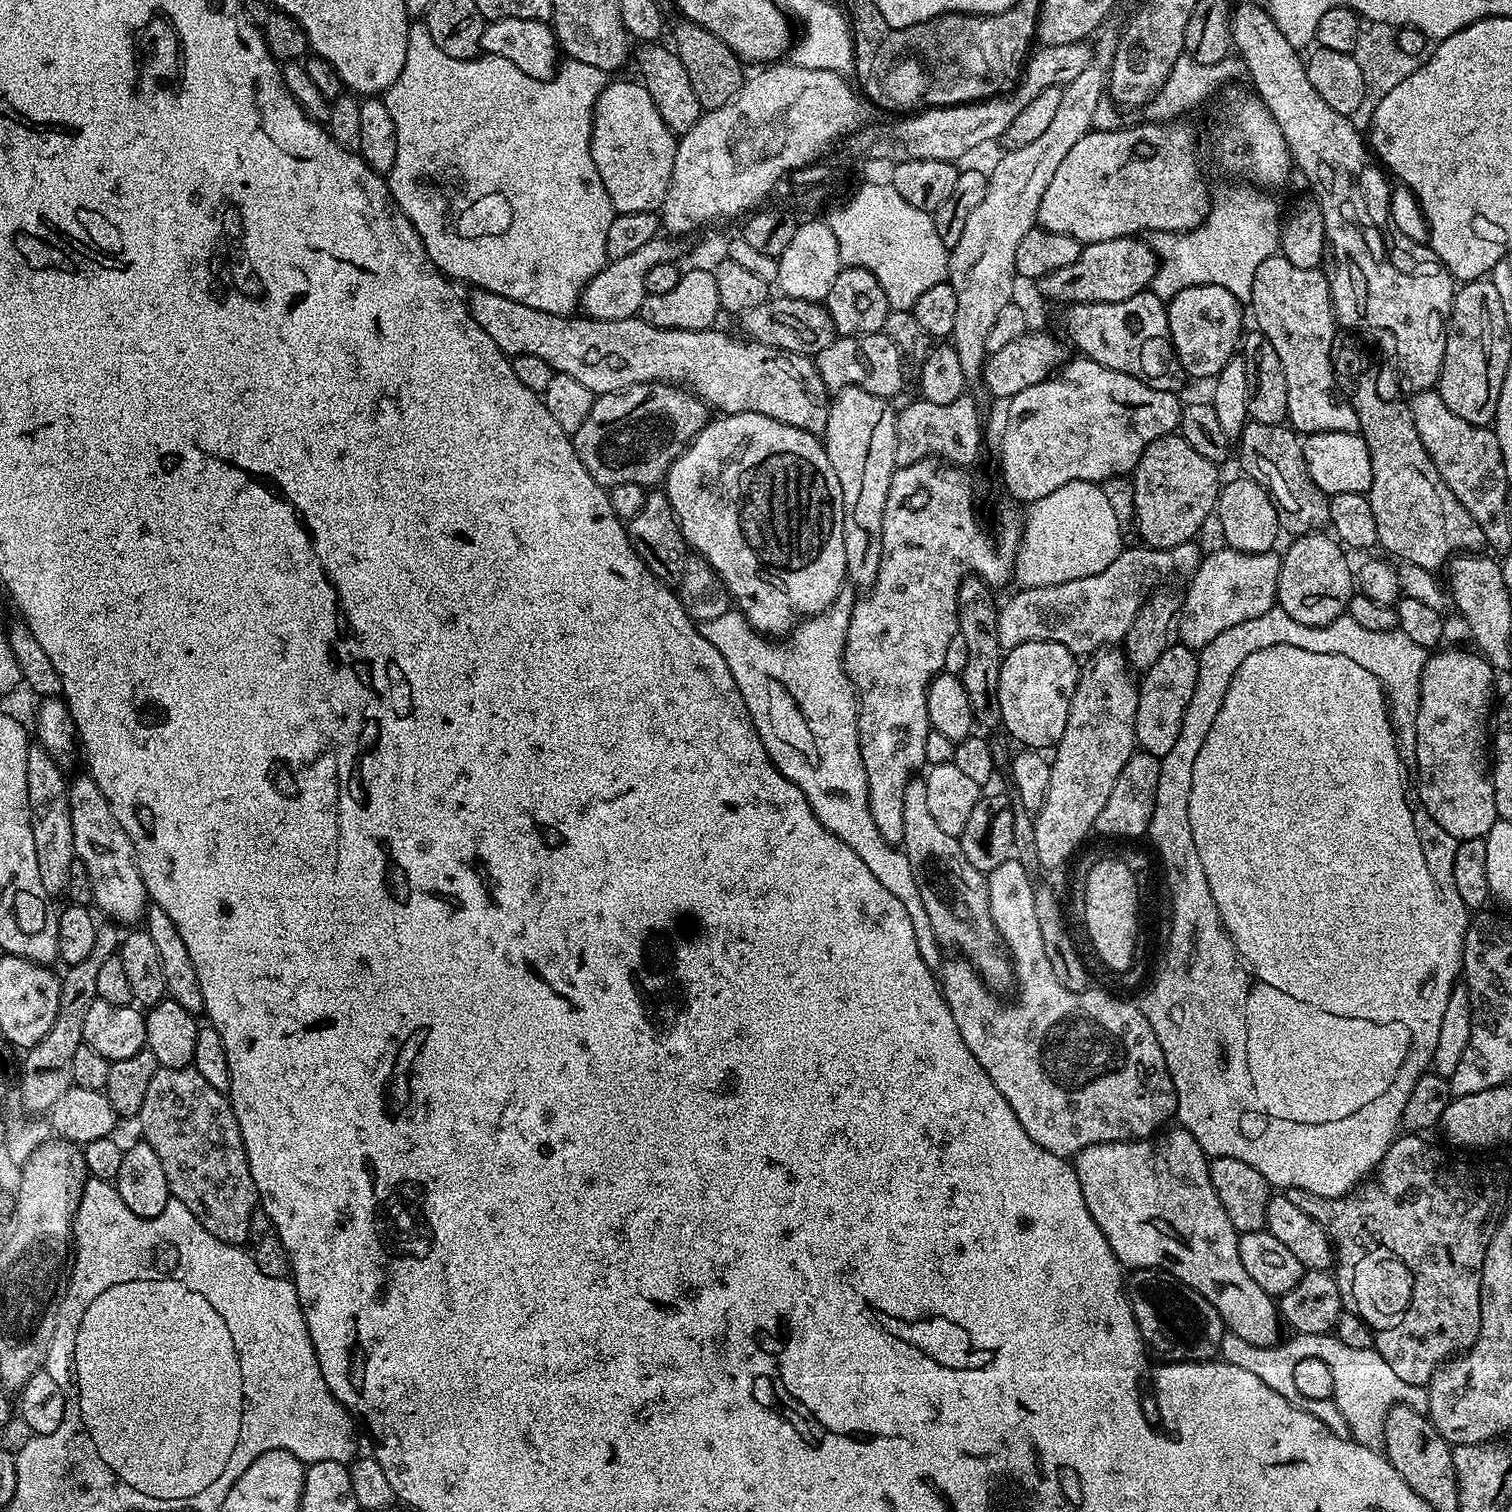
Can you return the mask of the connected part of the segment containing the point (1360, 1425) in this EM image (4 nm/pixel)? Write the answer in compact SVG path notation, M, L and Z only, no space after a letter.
M1225 1334L1220 1343L1219 1355L1224 1363L1242 1366L1250 1370L1250 1374L1258 1374L1266 1386L1278 1384L1278 1366L1280 1362L1290 1362L1290 1354L1300 1354L1302 1358L1320 1358L1333 1375L1334 1396L1340 1412L1349 1423L1351 1437L1357 1443L1368 1447L1379 1447L1384 1441L1385 1420L1391 1410L1398 1403L1410 1404L1412 1409L1427 1413L1428 1393L1420 1386L1413 1386L1402 1382L1402 1378L1394 1373L1390 1366L1375 1347L1353 1349L1342 1342L1334 1334L1323 1336L1302 1336L1292 1334L1281 1339L1279 1344L1270 1346L1254 1346L1231 1334Z

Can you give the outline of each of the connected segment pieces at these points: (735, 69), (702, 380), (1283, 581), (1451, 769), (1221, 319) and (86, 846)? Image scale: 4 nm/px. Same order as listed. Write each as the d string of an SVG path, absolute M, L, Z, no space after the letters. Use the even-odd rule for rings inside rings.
M686 19L679 21L680 25L672 32L671 43L674 45L676 57L686 66L686 74L690 74L690 83L694 86L694 94L698 94L701 109L726 106L742 90L746 79L745 65L722 38L718 38L701 24L695 24ZM676 43L676 44L675 44ZM744 67L744 68L743 68Z
M472 288L469 293L466 303L474 322L478 322L478 326L482 326L490 338L494 338L494 346L502 349L505 356L511 358L518 354L535 354L550 365L553 373L561 372L570 374L570 378L578 378L578 382L582 382L582 386L594 394L621 392L631 384L645 384L654 380L687 388L709 409L716 411L717 408L720 414L753 412L815 434L823 433L826 426L830 393L818 374L813 357L778 350L744 338L735 340L724 332L716 332L715 327L702 330L655 328L650 326L650 322L636 316L625 320L572 320L576 318L534 310L534 306L522 306L522 302L514 302L514 298L494 294L485 288Z
M1311 532L1297 536L1280 557L1275 603L1302 626L1325 628L1345 615L1354 595L1354 568L1348 565L1345 549L1331 535Z
M1436 650L1429 655L1422 670L1422 682L1420 683L1420 705L1418 706L1418 722L1416 723L1416 775L1415 787L1422 798L1422 806L1430 810L1430 816L1434 818L1438 825L1447 833L1452 834L1458 841L1466 838L1478 838L1488 835L1490 826L1498 819L1496 815L1496 803L1494 802L1494 786L1492 785L1492 774L1490 771L1490 717L1494 712L1494 696L1492 700L1492 675L1494 669L1483 656L1472 652L1440 652Z
M1199 284L1184 288L1177 296L1173 296L1171 300L1167 301L1166 307L1168 309L1168 335L1172 347L1176 350L1176 359L1179 360L1181 369L1187 375L1189 372L1192 376L1209 376L1209 378L1219 376L1223 368L1229 367L1231 360L1228 359L1235 352L1237 355L1242 344L1242 333L1245 331L1244 312L1240 309L1243 308L1242 302L1238 298L1234 298L1234 294L1230 294L1230 290L1226 290L1222 286Z
M83 775L78 777L77 780L73 779L69 783L68 797L70 798L70 822L74 822L74 850L76 851L76 859L82 861L90 874L92 904L95 907L100 907L108 915L105 917L117 925L139 925L136 923L139 920L141 923L145 919L150 907L150 897L146 886L142 882L142 874L136 865L136 852L132 849L132 843L126 834L126 830L122 830L118 818L114 818L114 810L110 810L110 802L106 802L102 790L98 790L98 786L92 781L91 775Z

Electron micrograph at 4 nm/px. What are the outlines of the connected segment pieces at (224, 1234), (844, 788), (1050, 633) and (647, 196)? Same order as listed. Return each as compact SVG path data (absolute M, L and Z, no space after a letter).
M157 1067L154 1078L150 1078L150 1086L146 1090L146 1098L142 1101L142 1110L138 1117L138 1123L140 1123L140 1132L144 1135L141 1136L143 1143L150 1145L154 1149L154 1154L158 1154L158 1159L162 1161L162 1171L166 1174L166 1182L168 1183L171 1199L182 1202L182 1206L186 1206L186 1210L190 1210L190 1214L194 1214L194 1218L198 1218L198 1222L202 1222L202 1226L206 1226L206 1230L210 1230L210 1234L214 1234L214 1238L218 1238L227 1244L247 1245L250 1214L258 1211L258 1197L254 1186L254 1178L250 1178L250 1162L246 1158L246 1150L242 1142L242 1130L238 1126L238 1118L232 1109L231 1099L225 1093L214 1090L214 1086L210 1086L210 1082L206 1082L206 1078L202 1078L202 1074L198 1074L195 1067Z
M845 582L840 588L838 598L826 612L801 619L790 638L783 642L756 632L739 610L729 610L718 618L701 620L698 627L702 638L706 638L706 642L714 642L714 646L718 646L718 654L726 658L726 666L730 666L730 674L734 674L738 694L742 694L742 702L746 702L746 710L750 710L750 718L776 769L790 782L794 782L794 786L798 786L802 794L806 794L806 802L810 802L818 822L822 822L822 826L826 826L830 834L842 838L842 842L846 842L846 846L850 846L850 850L854 850L854 854L858 854L858 858L862 858L862 862L870 866L874 878L878 878L878 882L882 882L882 886L886 886L886 890L890 890L890 894L894 894L894 898L898 898L898 902L906 906L906 914L910 914L910 922L914 926L914 934L920 947L920 956L928 968L936 970L942 964L942 949L930 926L930 914L914 882L910 862L903 851L887 844L882 834L878 834L878 826L874 826L874 818L868 805L868 779L860 753L860 735L856 721L856 687L852 685L844 669L846 630L850 630L850 614L857 599L856 585Z
M1191 540L1174 548L1125 547L1101 574L1054 586L1019 589L999 609L998 638L1001 649L1007 652L1026 642L1050 641L1066 646L1077 656L1088 656L1099 648L1123 641L1139 617L1144 590L1153 582L1154 576L1188 576L1199 567L1204 556L1195 544Z
M632 80L605 83L592 111L591 150L602 186L606 186L606 194L610 194L617 213L663 209L674 174L677 143L677 133L666 126L643 83L635 84Z

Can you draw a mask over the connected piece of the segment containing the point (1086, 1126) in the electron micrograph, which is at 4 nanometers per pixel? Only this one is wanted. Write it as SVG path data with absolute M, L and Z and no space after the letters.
M1013 858L1002 862L1002 866L987 873L986 879L992 921L1000 932L1000 937L1004 939L1009 956L1012 957L1012 967L1016 974L1015 987L1018 992L1020 988L1020 1008L1016 1004L1007 1004L1004 1001L1007 999L1001 998L993 992L984 983L979 972L967 960L963 958L945 959L938 972L938 983L944 993L944 1001L947 1002L954 1014L958 1034L962 1034L962 1042L966 1042L966 1046L970 1046L970 1054L974 1054L974 1058L982 1066L982 1070L986 1070L986 1074L990 1074L990 1082L994 1082L994 1086L998 1086L1002 1098L1006 1098L1006 1102L1010 1102L1010 1110L1014 1110L1018 1122L1022 1122L1022 1130L1026 1130L1026 1134L1030 1134L1030 1138L1034 1138L1034 1142L1038 1142L1038 1146L1042 1146L1042 1150L1050 1150L1050 1154L1055 1156L1074 1158L1083 1148L1089 1148L1095 1144L1109 1144L1119 1140L1143 1140L1153 1135L1157 1130L1163 1129L1167 1125L1164 1123L1168 1119L1171 1121L1176 1114L1176 1091L1174 1090L1174 1082L1168 1073L1166 1058L1162 1054L1162 1046L1158 1046L1158 1038L1154 1034L1154 1030L1150 1030L1150 1022L1146 1022L1146 1018L1140 1013L1140 1009L1135 1003L1119 1000L1118 997L1111 996L1108 992L1099 992L1095 986L1089 987L1084 992L1072 993L1058 984L1058 979L1054 978L1054 973L1050 968L1050 961L1046 958L1046 946L1042 946L1042 930L1038 930L1038 918L1034 914L1036 888L1034 883L1032 884L1031 878L1028 877L1027 870L1019 864L1018 860Z

